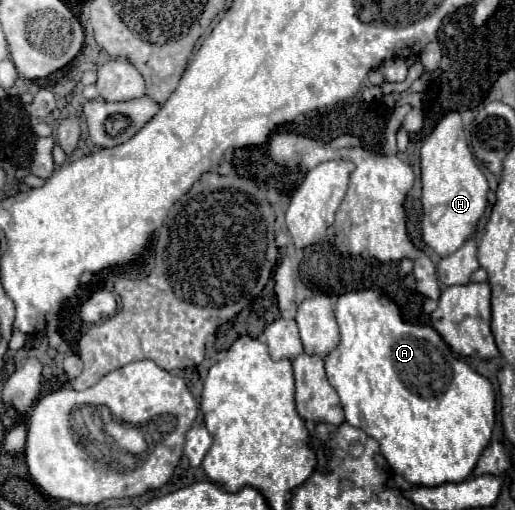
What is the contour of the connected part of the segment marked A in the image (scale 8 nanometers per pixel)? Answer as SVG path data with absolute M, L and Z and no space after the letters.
M379 289L341 295L335 305L335 317L341 343L325 357L325 371L341 399L345 421L377 439L391 469L413 485L437 487L469 479L483 449L490 443L495 426L495 393L491 383L463 359L451 355L449 345L435 329L405 323L399 307Z

